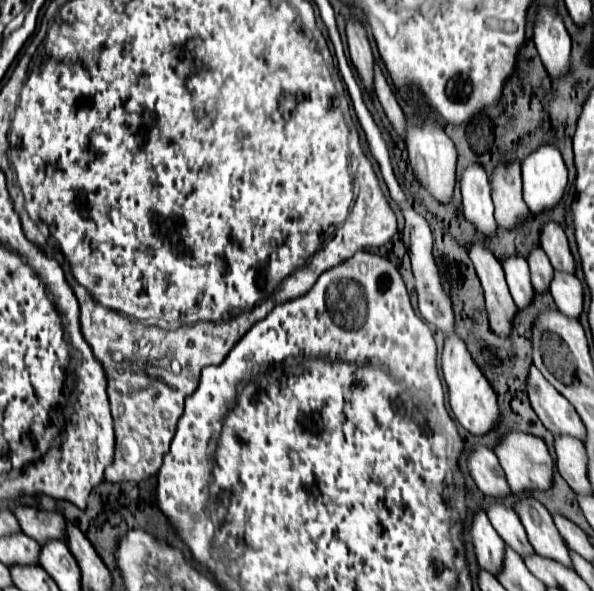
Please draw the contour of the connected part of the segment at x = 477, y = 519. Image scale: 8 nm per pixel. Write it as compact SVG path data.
M478 509L472 517L472 525L470 525L470 541L478 559L478 565L486 571L490 571L492 575L498 573L498 567L502 567L502 547L504 541L500 539L500 535L496 533L496 529L492 527L492 523L488 521L486 513L482 509Z

